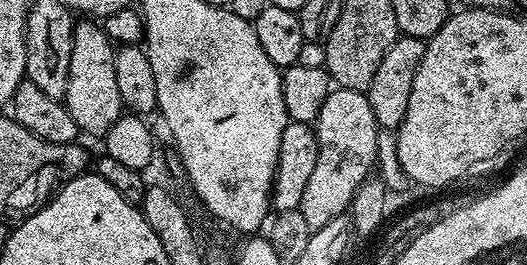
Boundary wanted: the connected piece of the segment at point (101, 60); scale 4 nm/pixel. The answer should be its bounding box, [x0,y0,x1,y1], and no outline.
[64,18,123,137]

